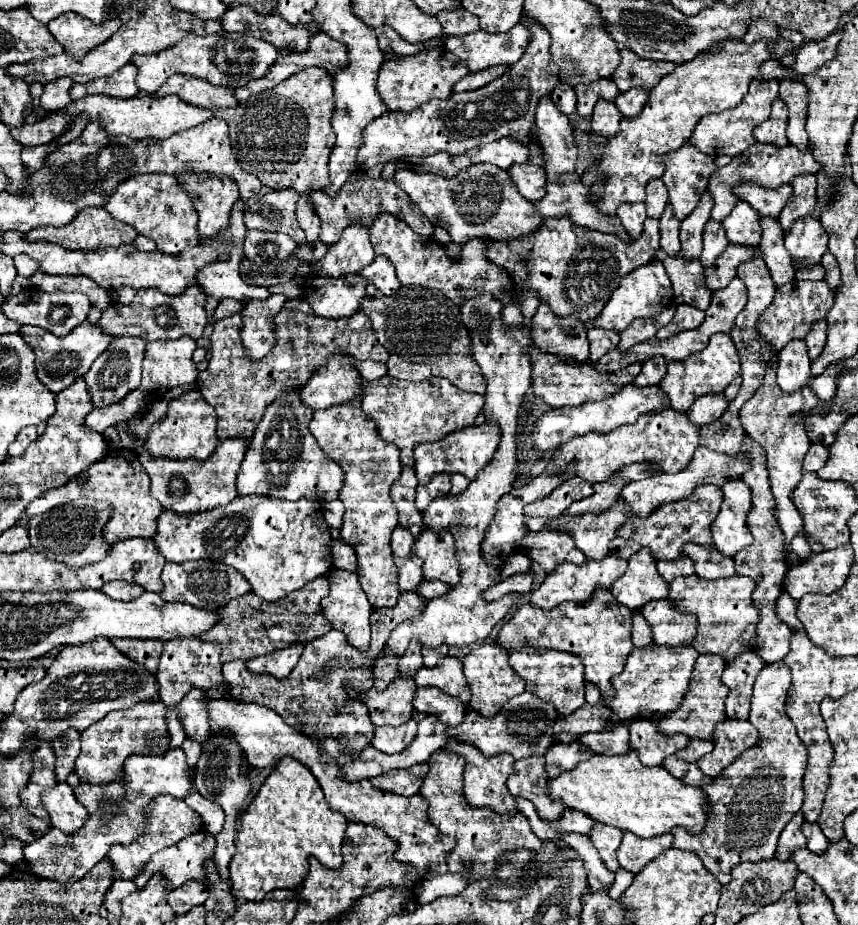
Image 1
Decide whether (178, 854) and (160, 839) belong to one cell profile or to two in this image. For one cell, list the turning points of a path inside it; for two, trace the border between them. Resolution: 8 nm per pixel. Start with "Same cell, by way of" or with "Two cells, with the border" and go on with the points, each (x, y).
Two cells, with the border (134, 880), (143, 871), (151, 857), (154, 857), (155, 853), (177, 845), (185, 837), (205, 829)

